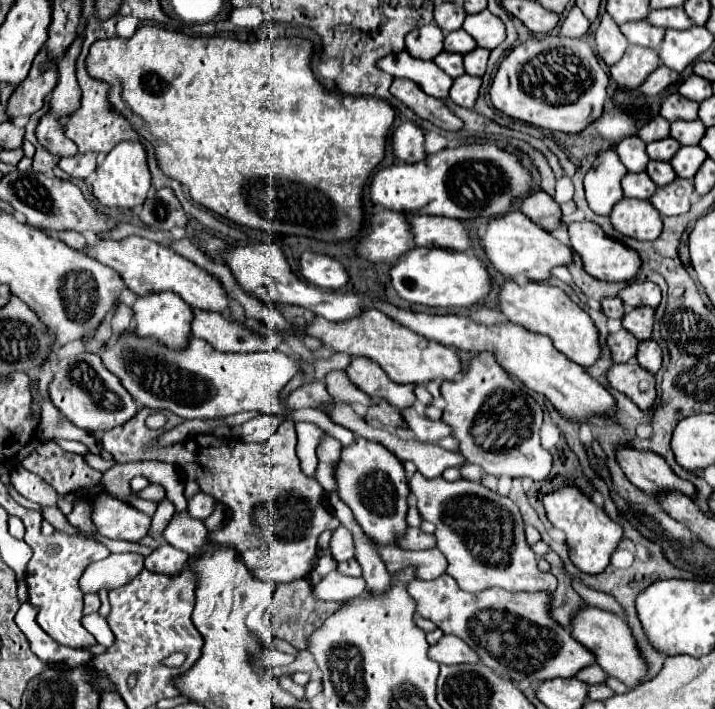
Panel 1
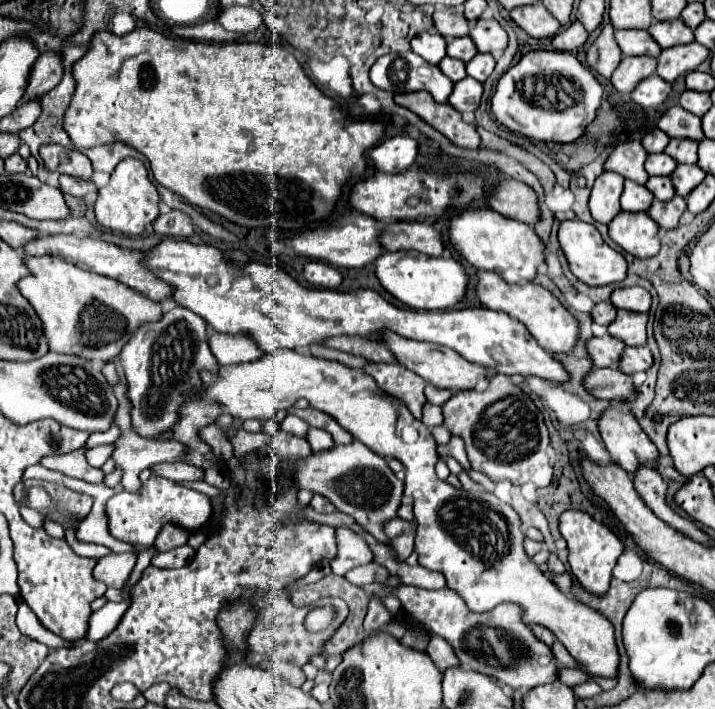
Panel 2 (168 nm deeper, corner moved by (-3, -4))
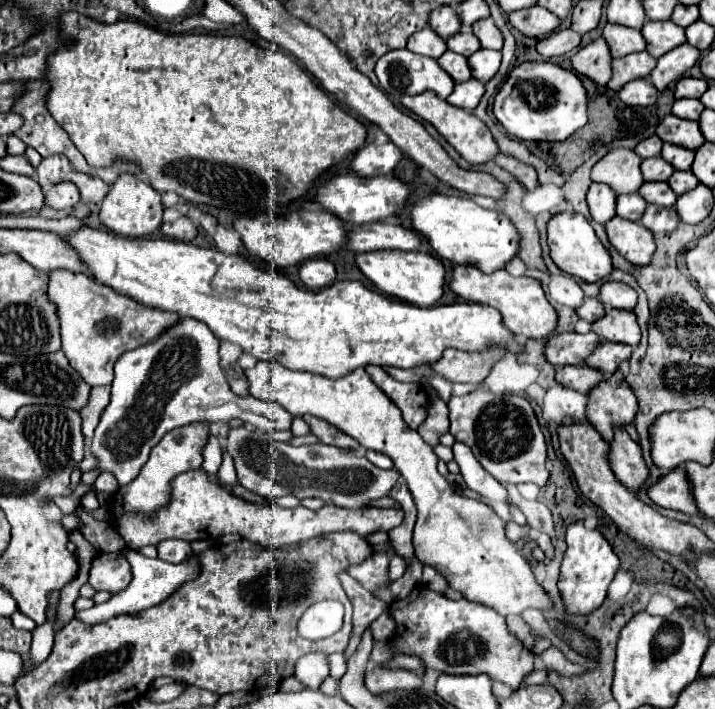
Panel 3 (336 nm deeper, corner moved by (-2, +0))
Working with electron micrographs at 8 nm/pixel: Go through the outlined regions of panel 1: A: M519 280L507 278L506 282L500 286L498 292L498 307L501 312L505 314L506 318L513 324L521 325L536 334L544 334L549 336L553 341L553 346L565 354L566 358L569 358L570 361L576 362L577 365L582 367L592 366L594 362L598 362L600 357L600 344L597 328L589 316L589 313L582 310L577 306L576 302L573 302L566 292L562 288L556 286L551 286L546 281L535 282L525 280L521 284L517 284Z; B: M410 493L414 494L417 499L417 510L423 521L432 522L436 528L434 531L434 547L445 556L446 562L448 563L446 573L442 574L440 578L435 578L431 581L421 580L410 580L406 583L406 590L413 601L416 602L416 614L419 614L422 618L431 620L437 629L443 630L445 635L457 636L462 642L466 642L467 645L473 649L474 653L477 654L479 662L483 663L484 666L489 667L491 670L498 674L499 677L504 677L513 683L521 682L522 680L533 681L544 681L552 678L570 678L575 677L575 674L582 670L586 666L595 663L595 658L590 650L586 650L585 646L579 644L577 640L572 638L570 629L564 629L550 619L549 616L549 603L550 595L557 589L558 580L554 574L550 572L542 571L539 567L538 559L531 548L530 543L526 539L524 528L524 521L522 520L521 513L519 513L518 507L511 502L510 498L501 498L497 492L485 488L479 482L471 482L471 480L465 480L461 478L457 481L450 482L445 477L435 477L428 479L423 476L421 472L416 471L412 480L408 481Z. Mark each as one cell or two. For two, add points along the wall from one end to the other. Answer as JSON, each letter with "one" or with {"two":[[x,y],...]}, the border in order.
{"A":"one","B":{"two":[[445,573],[470,593],[479,593],[483,589],[495,586],[510,592],[550,594]]}}

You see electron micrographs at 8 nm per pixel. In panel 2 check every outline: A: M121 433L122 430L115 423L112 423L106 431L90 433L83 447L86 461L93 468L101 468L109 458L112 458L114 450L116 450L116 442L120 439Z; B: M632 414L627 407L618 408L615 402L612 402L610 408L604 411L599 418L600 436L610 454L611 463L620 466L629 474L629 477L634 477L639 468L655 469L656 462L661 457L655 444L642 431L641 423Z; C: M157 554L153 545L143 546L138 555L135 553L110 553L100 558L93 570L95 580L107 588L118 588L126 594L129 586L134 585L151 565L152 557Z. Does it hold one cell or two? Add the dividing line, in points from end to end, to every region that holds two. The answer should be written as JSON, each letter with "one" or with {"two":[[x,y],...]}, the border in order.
{"A":{"two":[[115,443],[99,443],[85,450]]},"B":"one","C":{"two":[[137,555],[135,565],[123,589]]}}

